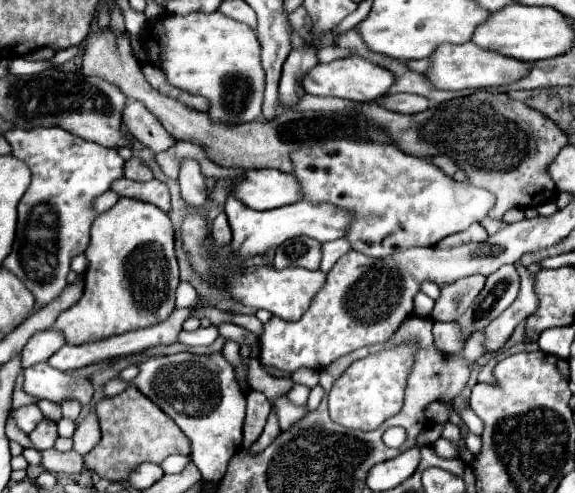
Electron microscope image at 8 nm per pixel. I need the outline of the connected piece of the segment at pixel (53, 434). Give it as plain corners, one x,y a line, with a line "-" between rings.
43,419
35,431
29,433
29,439
31,439
31,445
33,449
37,451
45,451
45,449
51,449
55,439
57,439
57,425
55,421
49,421
49,419

